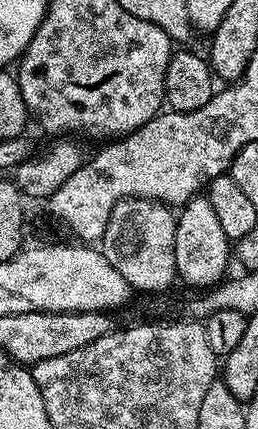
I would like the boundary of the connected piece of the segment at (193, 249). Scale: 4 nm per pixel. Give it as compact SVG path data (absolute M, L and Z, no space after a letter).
M196 195L178 210L175 223L175 271L180 282L187 285L196 285L196 290L203 291L208 287L214 287L224 280L227 269L227 260L233 257L233 245L228 241L225 231L221 231L221 223L213 207L209 207L206 196Z

